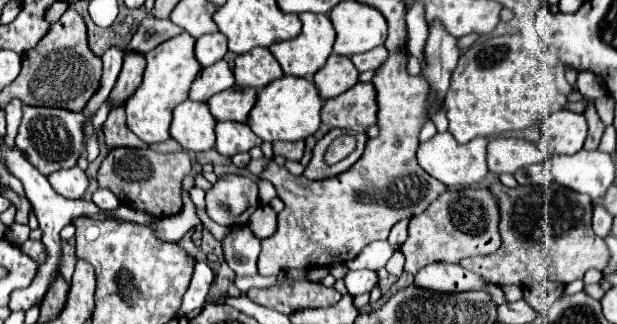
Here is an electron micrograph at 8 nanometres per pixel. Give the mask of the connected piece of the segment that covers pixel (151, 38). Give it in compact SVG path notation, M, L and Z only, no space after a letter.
M147 16L141 26L137 28L131 44L129 44L129 50L137 50L137 52L149 52L153 48L157 48L161 42L181 34L183 30L177 28L171 20L159 20L155 16Z

